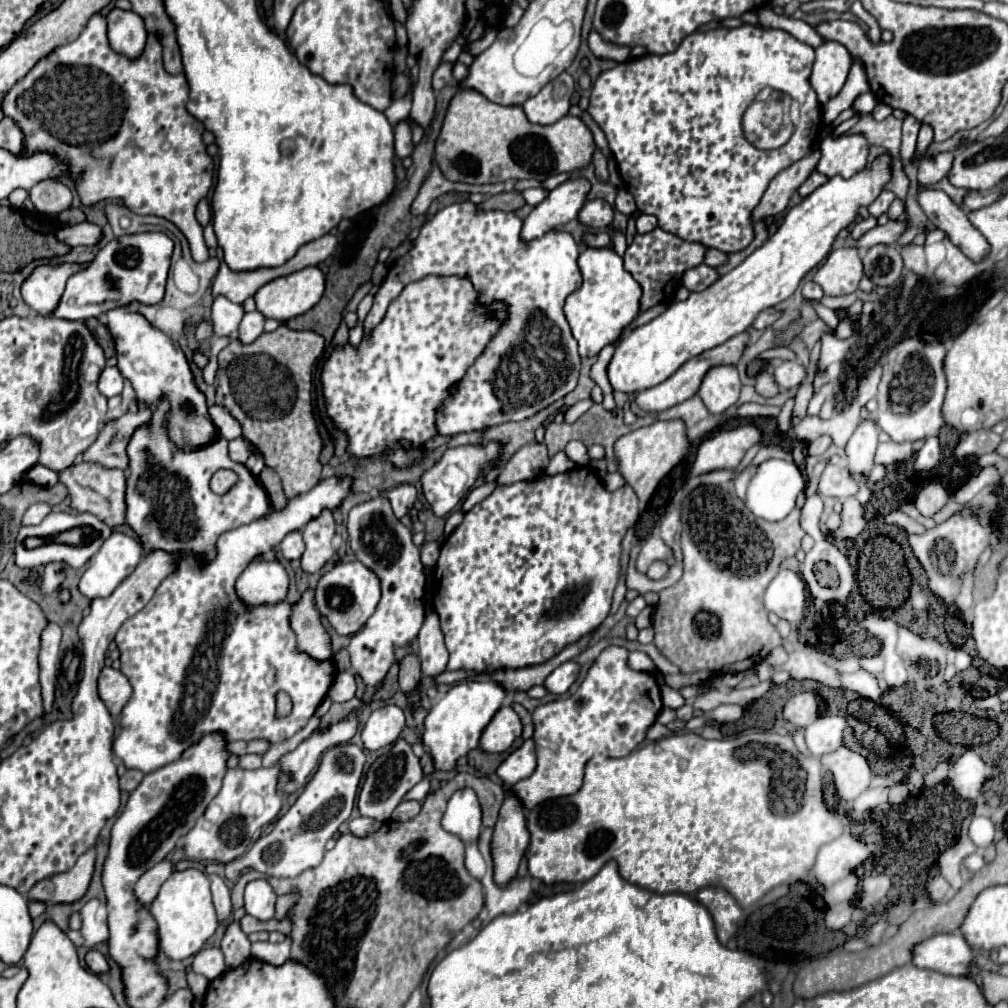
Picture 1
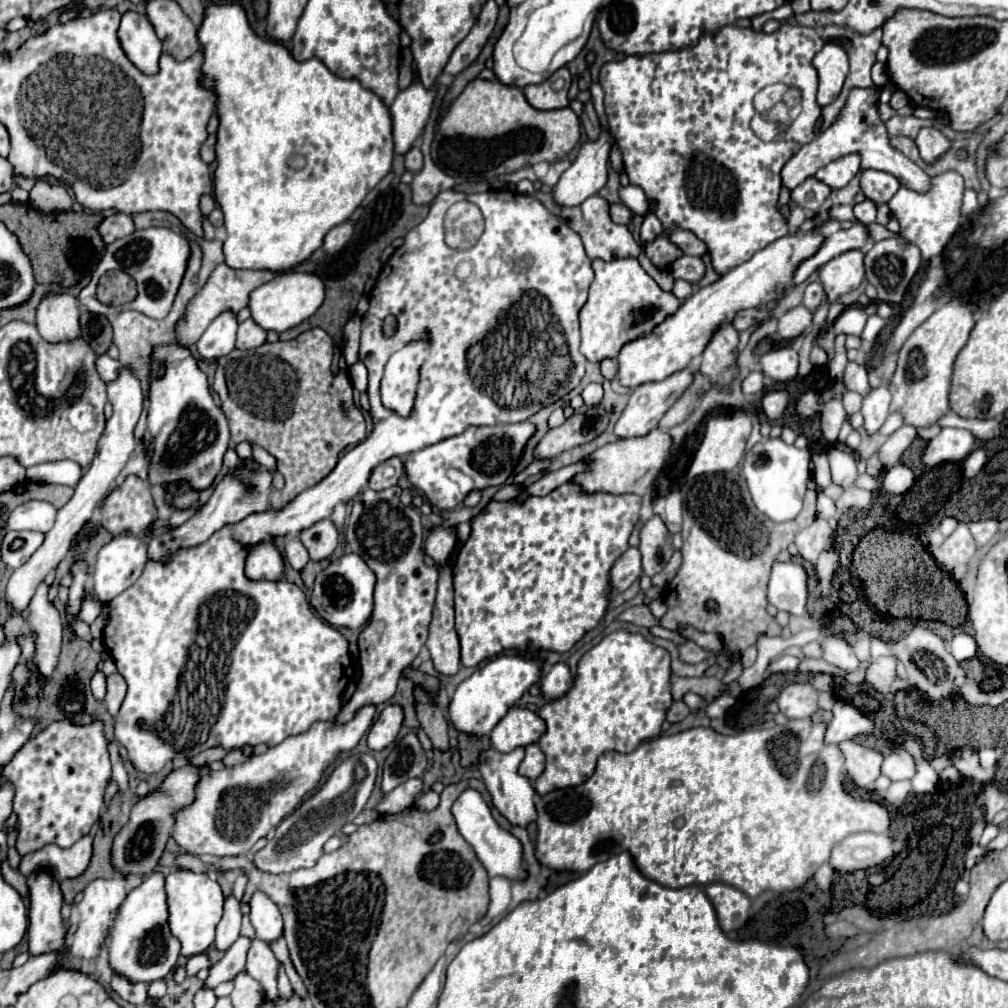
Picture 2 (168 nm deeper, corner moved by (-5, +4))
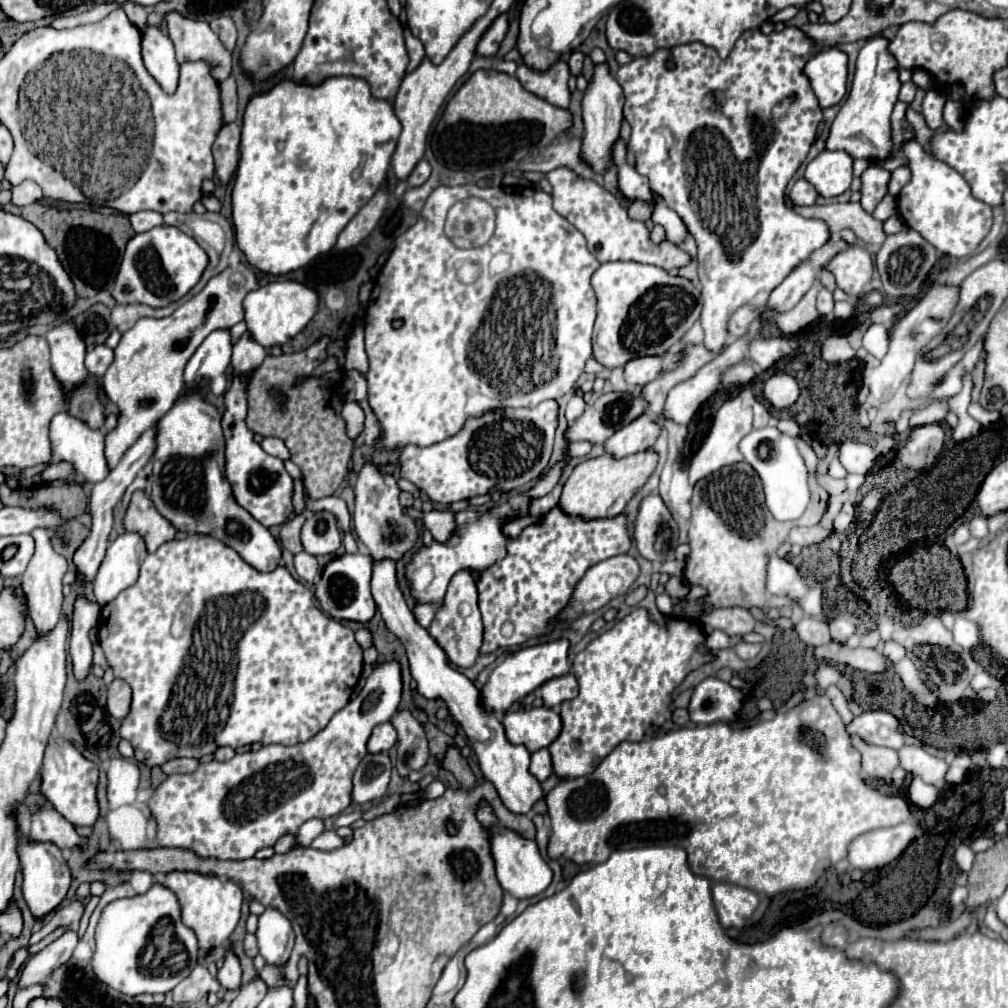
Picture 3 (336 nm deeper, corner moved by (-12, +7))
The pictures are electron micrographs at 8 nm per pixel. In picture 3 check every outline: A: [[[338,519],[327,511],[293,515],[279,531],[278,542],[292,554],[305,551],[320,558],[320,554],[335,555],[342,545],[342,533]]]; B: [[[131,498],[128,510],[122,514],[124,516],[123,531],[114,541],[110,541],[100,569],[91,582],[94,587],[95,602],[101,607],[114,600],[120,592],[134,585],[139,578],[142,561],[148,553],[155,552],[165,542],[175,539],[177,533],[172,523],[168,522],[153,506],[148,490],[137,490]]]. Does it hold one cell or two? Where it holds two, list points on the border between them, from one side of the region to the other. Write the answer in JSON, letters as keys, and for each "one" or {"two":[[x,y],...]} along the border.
{"A":{"two":[[308,513],[300,528],[300,541],[303,550]]},"B":{"two":[[122,531],[134,531],[137,533],[143,540],[148,552]]}}

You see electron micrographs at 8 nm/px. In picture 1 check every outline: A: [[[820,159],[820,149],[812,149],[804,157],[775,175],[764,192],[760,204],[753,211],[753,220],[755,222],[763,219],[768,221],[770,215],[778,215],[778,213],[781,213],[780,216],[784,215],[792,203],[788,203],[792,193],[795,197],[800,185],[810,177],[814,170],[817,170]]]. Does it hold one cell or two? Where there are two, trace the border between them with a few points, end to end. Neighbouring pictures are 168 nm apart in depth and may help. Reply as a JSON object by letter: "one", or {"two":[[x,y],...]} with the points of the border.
{"A":"one"}

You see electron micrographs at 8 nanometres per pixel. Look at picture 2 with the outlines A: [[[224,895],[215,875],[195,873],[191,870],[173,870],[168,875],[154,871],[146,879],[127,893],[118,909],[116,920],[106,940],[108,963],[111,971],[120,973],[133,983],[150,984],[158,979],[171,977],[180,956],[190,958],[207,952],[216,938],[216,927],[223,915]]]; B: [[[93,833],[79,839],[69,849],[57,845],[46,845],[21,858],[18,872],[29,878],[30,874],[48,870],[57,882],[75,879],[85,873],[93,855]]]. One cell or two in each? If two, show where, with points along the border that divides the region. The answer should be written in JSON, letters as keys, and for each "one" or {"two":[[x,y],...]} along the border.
{"A":{"two":[[166,877],[166,923],[172,936],[179,943],[180,955]]},"B":"one"}

